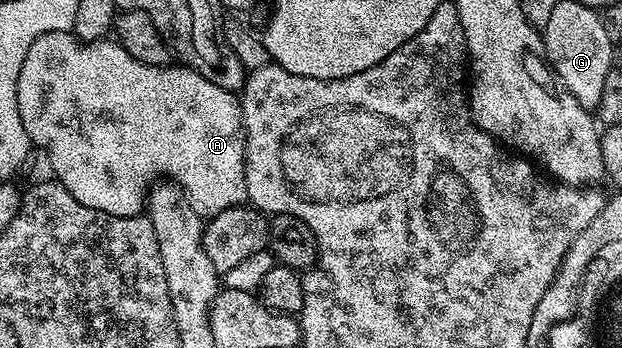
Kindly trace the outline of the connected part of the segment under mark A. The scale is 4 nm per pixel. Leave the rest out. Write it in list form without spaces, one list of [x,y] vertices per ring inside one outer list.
[[[72,31],[43,34],[31,42],[31,50],[27,50],[27,58],[23,58],[23,70],[19,70],[17,83],[17,101],[19,102],[19,118],[23,118],[23,130],[27,130],[30,145],[45,151],[49,164],[53,167],[52,175],[57,183],[62,184],[71,195],[83,206],[91,206],[91,210],[100,210],[112,216],[139,216],[146,211],[147,197],[150,188],[162,178],[168,178],[185,193],[189,205],[203,218],[218,216],[228,208],[239,208],[247,200],[247,178],[245,177],[245,130],[241,127],[241,102],[234,93],[223,90],[223,86],[215,86],[203,74],[193,71],[188,66],[151,66],[131,58],[127,50],[116,39],[106,38],[86,42],[78,40]]]

